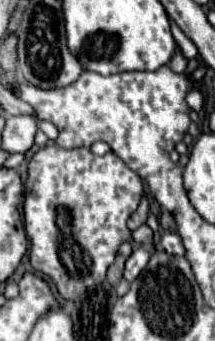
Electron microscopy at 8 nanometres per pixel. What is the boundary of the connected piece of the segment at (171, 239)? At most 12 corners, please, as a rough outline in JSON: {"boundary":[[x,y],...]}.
{"boundary":[[164,232],[160,244],[168,254],[184,256],[180,234]]}

